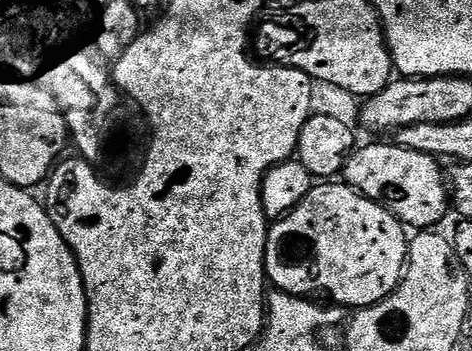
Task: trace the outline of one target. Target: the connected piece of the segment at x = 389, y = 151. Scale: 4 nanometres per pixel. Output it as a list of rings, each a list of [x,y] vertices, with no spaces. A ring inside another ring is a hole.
[[[388,140],[373,142],[376,142],[373,146],[361,145],[353,150],[344,166],[343,181],[362,196],[366,196],[372,202],[376,202],[382,208],[389,210],[396,219],[404,223],[405,227],[412,229],[413,226],[413,231],[424,232],[429,228],[439,227],[436,225],[443,220],[444,213],[450,210],[450,190],[446,185],[445,171],[444,174],[440,171],[441,163],[429,154],[407,150]]]

